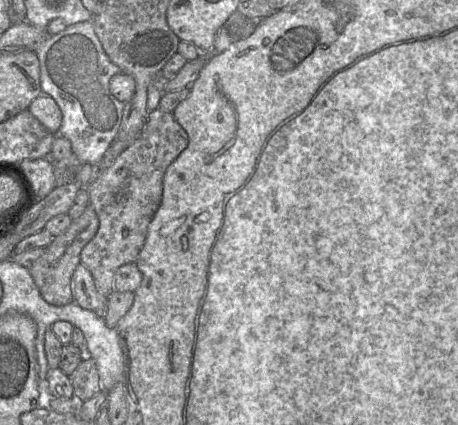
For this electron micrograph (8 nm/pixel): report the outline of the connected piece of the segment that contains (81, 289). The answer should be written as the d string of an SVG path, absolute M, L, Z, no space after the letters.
M79 264L73 273L71 287L74 302L81 308L93 311L99 317L104 317L107 296L97 290L91 272L82 264Z

